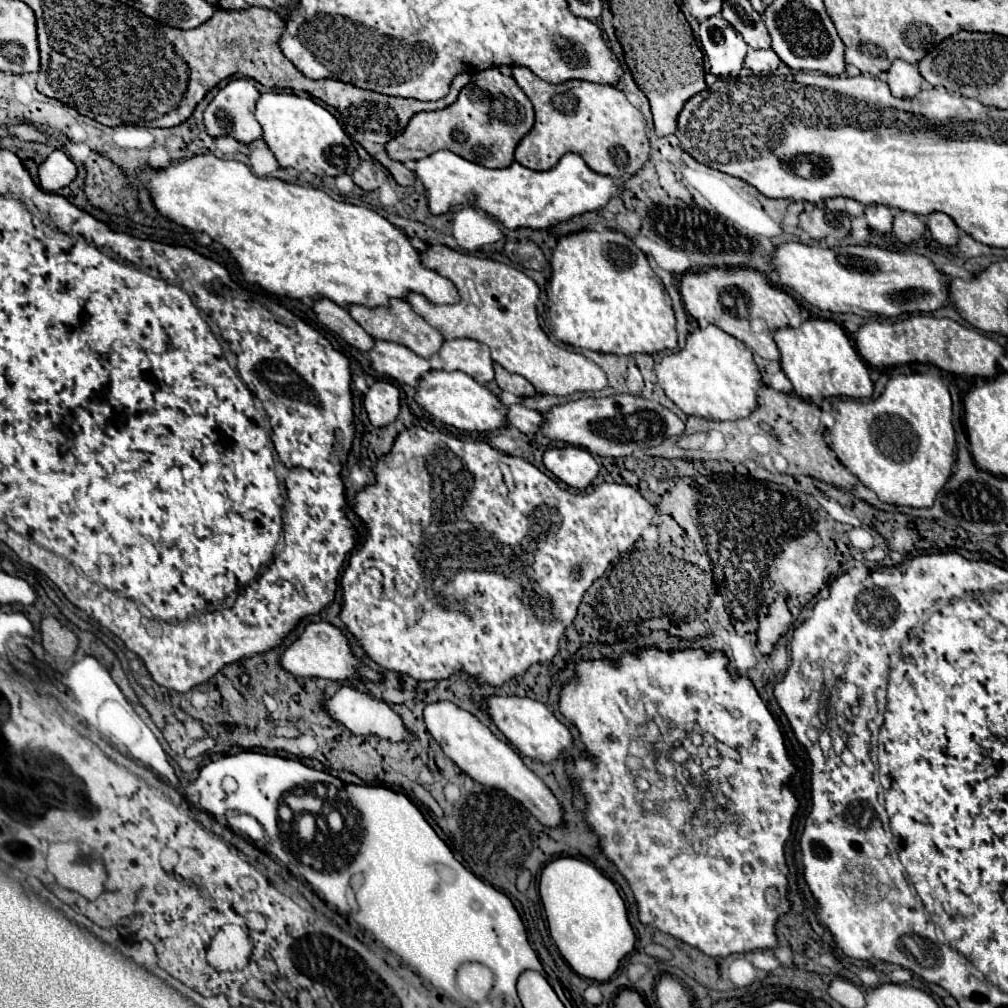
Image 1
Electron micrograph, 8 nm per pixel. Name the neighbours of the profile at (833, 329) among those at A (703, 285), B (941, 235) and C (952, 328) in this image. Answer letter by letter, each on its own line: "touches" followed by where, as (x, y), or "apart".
A: touches (776, 342)
B: apart
C: touches (859, 353)

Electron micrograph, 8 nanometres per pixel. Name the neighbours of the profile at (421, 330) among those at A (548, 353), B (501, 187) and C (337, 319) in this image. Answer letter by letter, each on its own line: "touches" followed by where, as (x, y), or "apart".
A: touches (425, 319)
B: apart
C: touches (359, 324)

